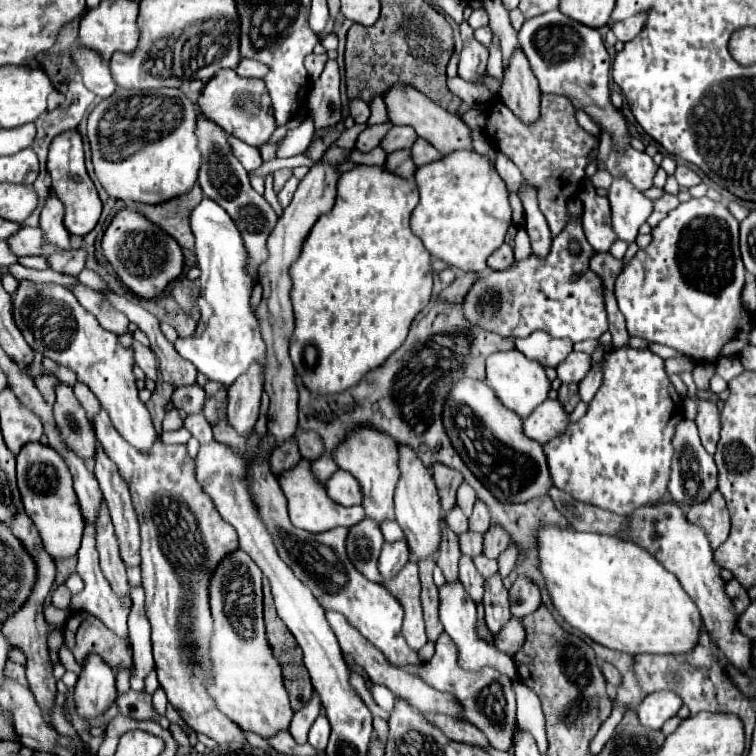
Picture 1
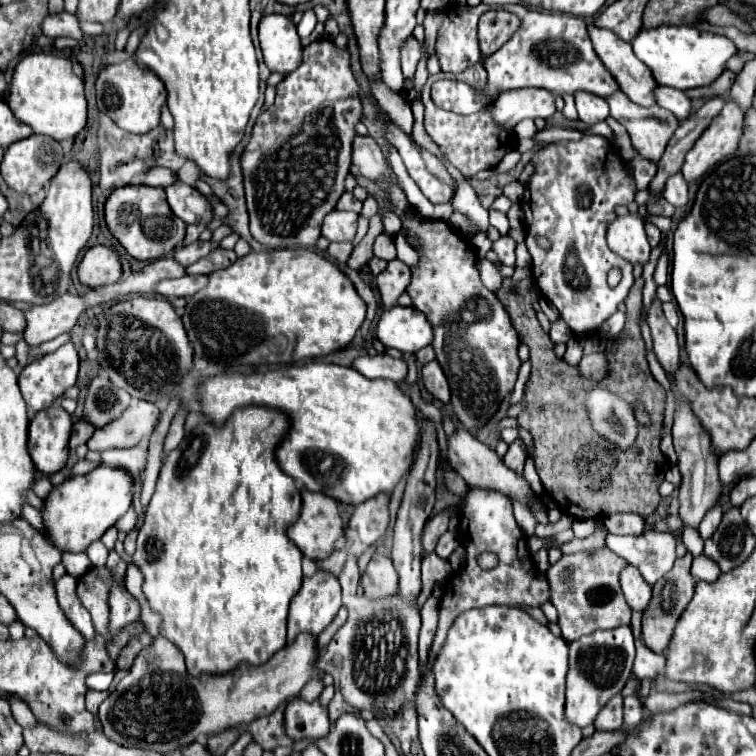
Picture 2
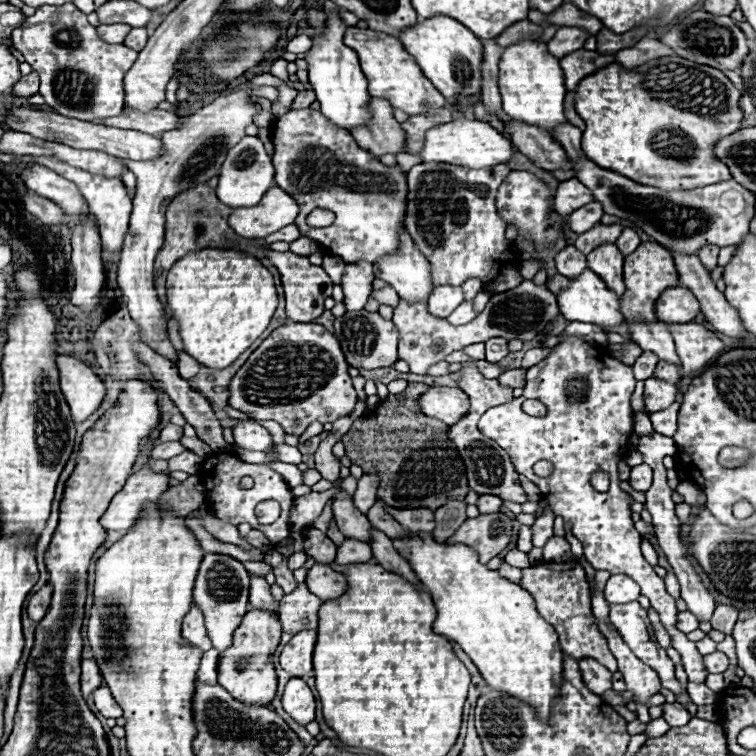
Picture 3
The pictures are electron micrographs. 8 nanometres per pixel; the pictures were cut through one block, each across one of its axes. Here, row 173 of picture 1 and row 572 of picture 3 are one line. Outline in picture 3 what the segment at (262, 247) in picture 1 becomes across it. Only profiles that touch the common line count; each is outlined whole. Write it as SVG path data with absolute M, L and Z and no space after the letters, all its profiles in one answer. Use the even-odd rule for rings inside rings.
M222 554L204 556L198 578L196 578L192 602L204 614L208 636L214 648L218 648L220 652L232 644L232 632L240 624L242 616L248 612L248 588L250 588L250 576L238 560L230 556L222 556Z

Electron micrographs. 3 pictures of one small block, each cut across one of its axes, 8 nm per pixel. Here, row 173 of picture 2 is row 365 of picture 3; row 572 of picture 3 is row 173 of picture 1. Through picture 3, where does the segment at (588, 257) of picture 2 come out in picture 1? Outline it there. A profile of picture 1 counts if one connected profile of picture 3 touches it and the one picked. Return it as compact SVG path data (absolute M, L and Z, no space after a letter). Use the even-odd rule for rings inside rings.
M612 148L608 160L606 160L606 164L602 164L602 168L606 168L612 176L624 174L642 192L654 186L654 174L658 170L654 160L646 152L638 152L634 148L626 148L626 152L622 156L618 156L616 150Z

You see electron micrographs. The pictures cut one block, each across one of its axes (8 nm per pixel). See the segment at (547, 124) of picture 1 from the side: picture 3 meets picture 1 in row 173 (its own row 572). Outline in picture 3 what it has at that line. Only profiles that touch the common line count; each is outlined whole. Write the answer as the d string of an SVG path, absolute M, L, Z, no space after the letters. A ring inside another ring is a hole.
M572 560L564 564L538 564L522 570L522 578L518 582L522 588L526 588L534 600L540 616L554 626L560 638L560 648L564 654L568 654L572 660L582 658L594 658L602 666L606 666L610 672L616 672L616 660L608 650L604 634L598 630L594 616L590 612L590 588L584 576L584 568Z

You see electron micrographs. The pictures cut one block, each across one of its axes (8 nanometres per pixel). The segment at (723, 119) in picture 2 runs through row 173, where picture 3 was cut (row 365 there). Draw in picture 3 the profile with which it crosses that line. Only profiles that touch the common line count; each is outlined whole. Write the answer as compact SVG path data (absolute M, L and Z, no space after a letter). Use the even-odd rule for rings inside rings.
M672 324L670 330L684 374L704 372L726 350L724 342L716 336L716 332L706 330L702 324Z

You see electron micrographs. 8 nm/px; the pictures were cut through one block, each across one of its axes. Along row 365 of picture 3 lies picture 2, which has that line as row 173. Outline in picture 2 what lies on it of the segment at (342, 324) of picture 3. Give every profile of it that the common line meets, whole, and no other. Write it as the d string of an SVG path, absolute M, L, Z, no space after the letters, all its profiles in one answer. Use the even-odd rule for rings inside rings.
M354 136L350 174L376 182L384 190L396 216L402 220L406 238L418 240L412 248L418 252L420 260L410 266L412 280L406 292L410 294L414 308L424 312L432 324L432 348L436 350L436 360L448 378L452 390L450 402L456 416L466 428L484 426L514 388L520 368L520 340L502 302L482 284L478 258L472 246L452 230L448 222L410 216L410 202L372 136Z

